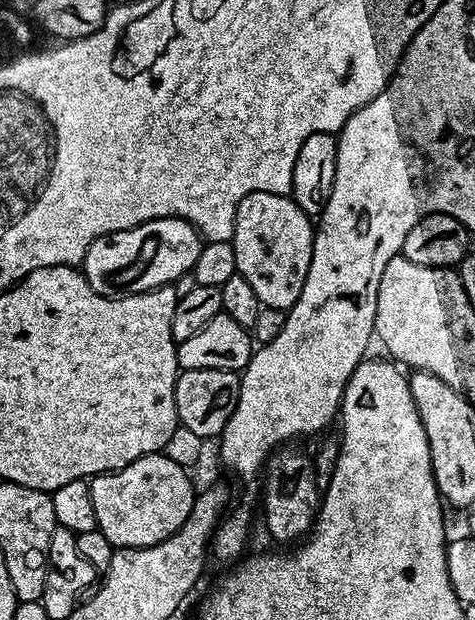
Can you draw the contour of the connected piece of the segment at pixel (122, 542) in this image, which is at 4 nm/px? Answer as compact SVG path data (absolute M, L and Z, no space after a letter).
M150 453L123 469L113 473L100 473L90 478L93 495L93 511L97 511L97 523L105 539L113 547L140 549L164 541L173 535L189 519L189 511L197 496L197 489L187 478L188 470L173 463L166 453Z

